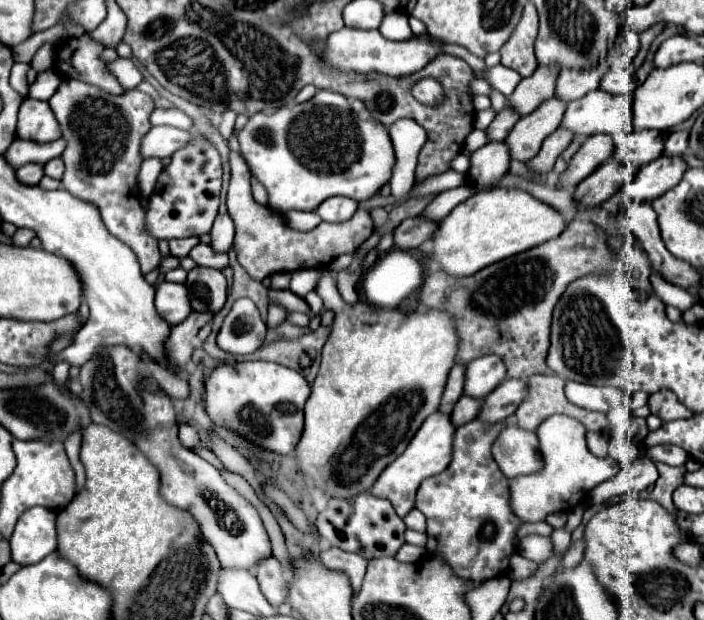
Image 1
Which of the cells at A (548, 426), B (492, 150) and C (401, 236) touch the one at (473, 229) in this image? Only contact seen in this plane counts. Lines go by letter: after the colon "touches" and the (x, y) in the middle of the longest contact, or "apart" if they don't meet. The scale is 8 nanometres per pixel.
A: apart
B: touches (489, 188)
C: touches (433, 232)

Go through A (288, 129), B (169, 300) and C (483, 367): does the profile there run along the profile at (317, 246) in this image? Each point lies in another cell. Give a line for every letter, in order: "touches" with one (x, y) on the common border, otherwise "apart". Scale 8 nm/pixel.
A: touches (245, 161)
B: apart
C: apart

